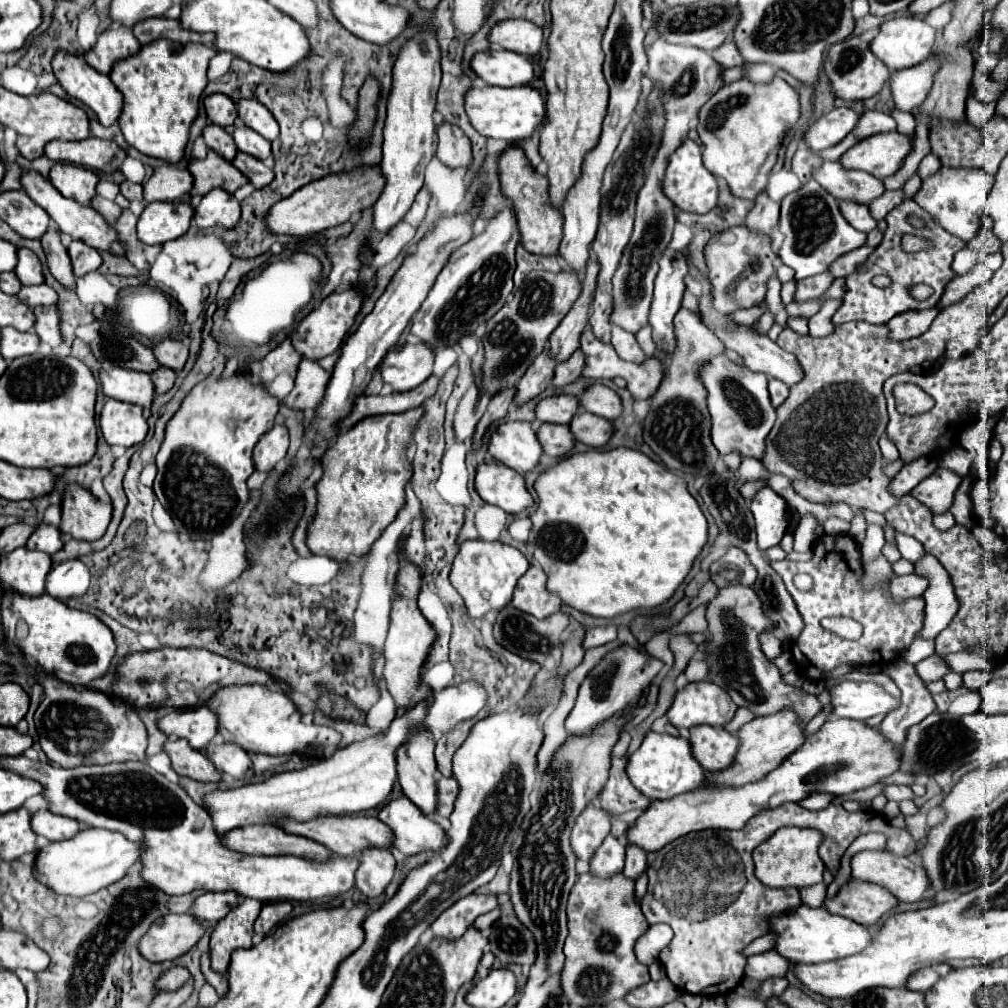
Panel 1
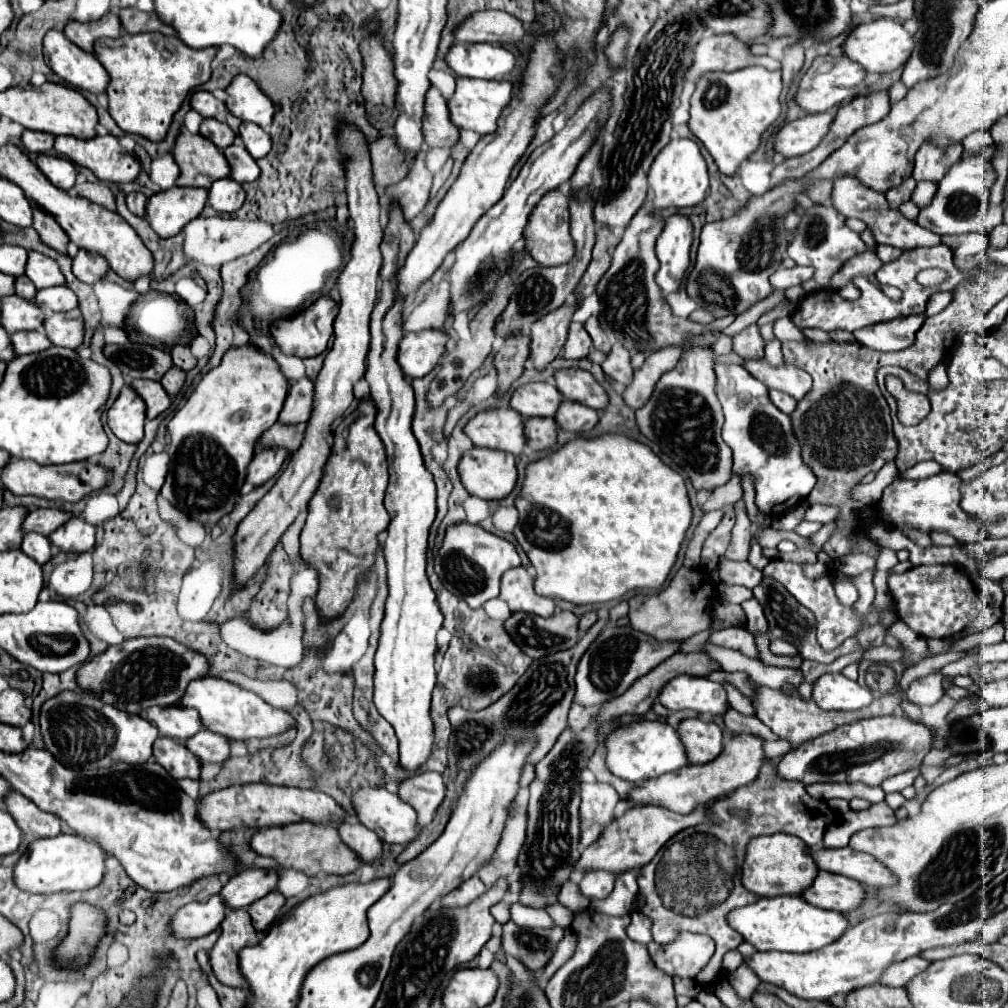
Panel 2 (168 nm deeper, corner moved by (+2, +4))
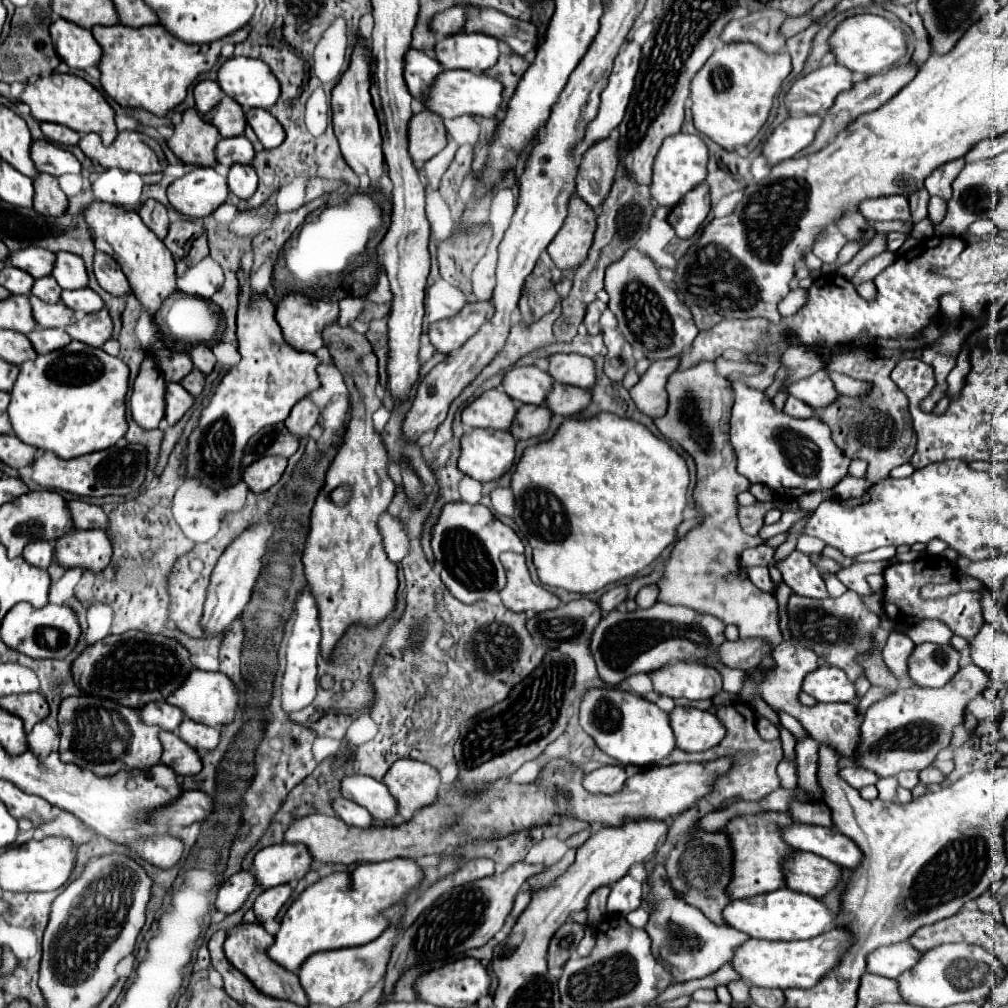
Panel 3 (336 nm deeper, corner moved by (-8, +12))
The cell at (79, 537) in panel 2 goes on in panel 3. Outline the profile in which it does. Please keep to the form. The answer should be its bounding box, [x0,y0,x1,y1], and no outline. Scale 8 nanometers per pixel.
[55,531,111,571]

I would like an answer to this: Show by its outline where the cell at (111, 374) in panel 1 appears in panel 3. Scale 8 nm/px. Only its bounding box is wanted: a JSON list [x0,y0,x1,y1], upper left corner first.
[165,383,195,425]

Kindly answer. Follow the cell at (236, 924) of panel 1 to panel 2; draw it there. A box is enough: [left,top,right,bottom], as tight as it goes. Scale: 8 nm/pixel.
[209,909,257,987]

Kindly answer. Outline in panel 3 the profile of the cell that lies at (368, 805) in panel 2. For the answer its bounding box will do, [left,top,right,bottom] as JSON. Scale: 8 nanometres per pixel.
[341,775,397,821]

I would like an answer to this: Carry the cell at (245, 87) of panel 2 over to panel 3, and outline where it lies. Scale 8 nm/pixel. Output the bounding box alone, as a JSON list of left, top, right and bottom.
[217,57,279,109]

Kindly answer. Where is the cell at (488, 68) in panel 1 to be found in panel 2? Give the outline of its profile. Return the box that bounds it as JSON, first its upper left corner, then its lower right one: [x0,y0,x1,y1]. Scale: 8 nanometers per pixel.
[445,43,517,79]

